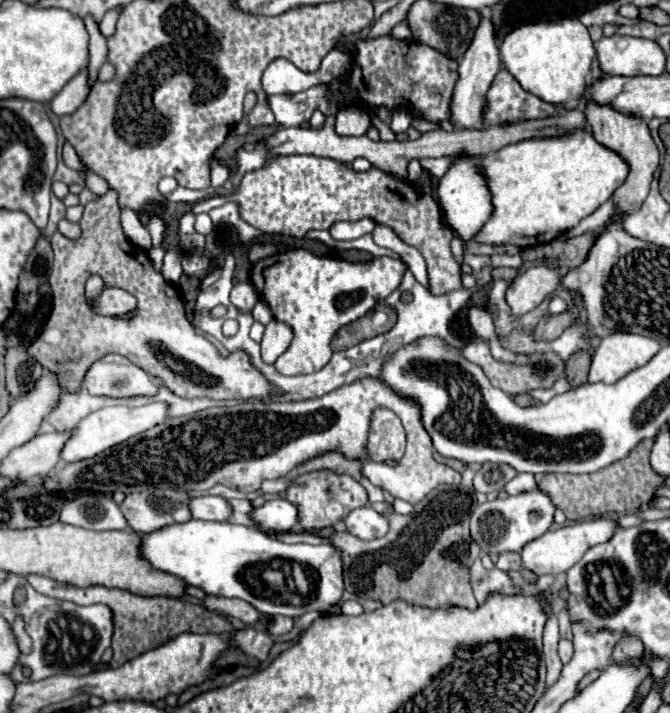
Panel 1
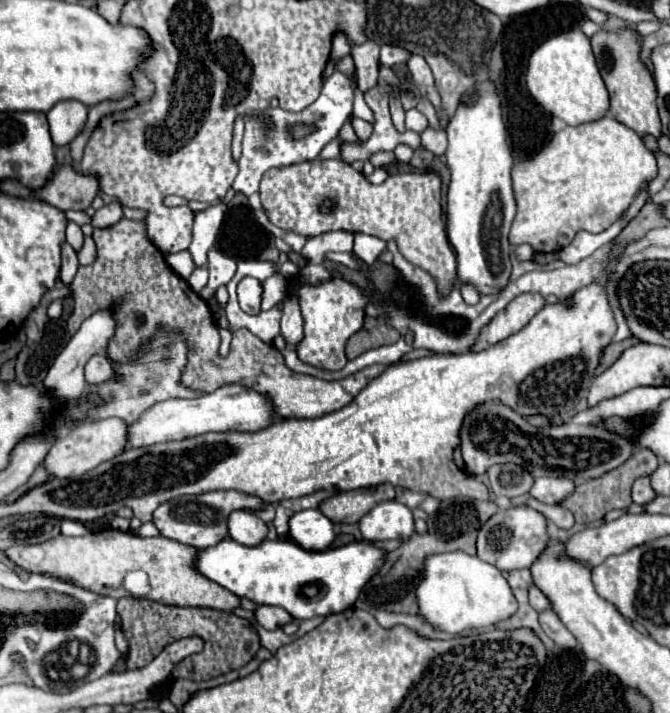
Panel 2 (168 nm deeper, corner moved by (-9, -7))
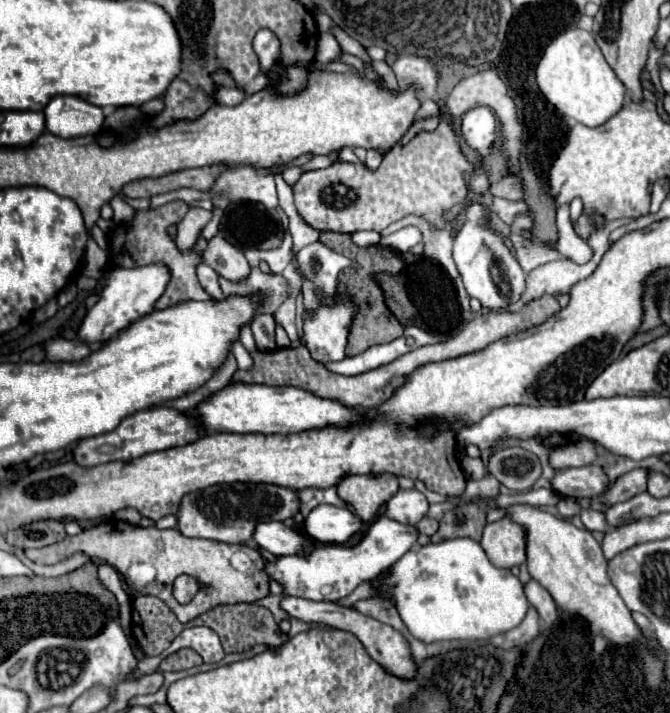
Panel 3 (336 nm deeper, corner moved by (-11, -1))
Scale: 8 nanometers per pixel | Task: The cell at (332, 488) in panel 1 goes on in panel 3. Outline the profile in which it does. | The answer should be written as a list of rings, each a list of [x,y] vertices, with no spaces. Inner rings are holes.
[[[390,473],[380,475],[350,475],[340,481],[338,497],[354,507],[356,515],[370,523],[378,509],[398,491],[398,477]]]

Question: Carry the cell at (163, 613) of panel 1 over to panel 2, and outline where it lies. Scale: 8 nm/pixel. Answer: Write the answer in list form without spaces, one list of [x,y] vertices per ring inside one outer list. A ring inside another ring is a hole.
[[[124,597],[118,603],[118,615],[122,617],[122,631],[128,639],[130,651],[128,651],[128,669],[140,669],[148,665],[166,645],[182,639],[198,635],[206,641],[204,653],[206,653],[206,673],[204,681],[218,677],[222,673],[228,673],[232,669],[244,667],[256,651],[260,649],[260,639],[256,629],[250,625],[250,621],[236,617],[228,611],[216,611],[216,609],[190,609],[190,607],[168,607],[162,603],[152,603],[148,599],[134,599]]]

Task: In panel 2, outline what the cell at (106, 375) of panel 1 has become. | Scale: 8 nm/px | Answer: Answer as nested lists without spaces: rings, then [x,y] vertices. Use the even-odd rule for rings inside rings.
[[[102,353],[94,355],[84,367],[84,377],[86,377],[86,383],[90,383],[90,385],[104,383],[104,381],[112,379],[112,375],[114,375],[114,369],[112,369],[110,361]]]

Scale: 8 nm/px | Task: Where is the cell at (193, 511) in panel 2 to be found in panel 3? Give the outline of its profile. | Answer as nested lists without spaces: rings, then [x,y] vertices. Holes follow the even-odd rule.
[[[232,483],[232,485],[212,485],[202,491],[194,491],[182,497],[178,517],[178,531],[184,537],[200,537],[222,543],[248,543],[252,539],[252,529],[260,521],[284,521],[298,513],[300,503],[296,491],[278,485],[258,485],[258,483]]]

